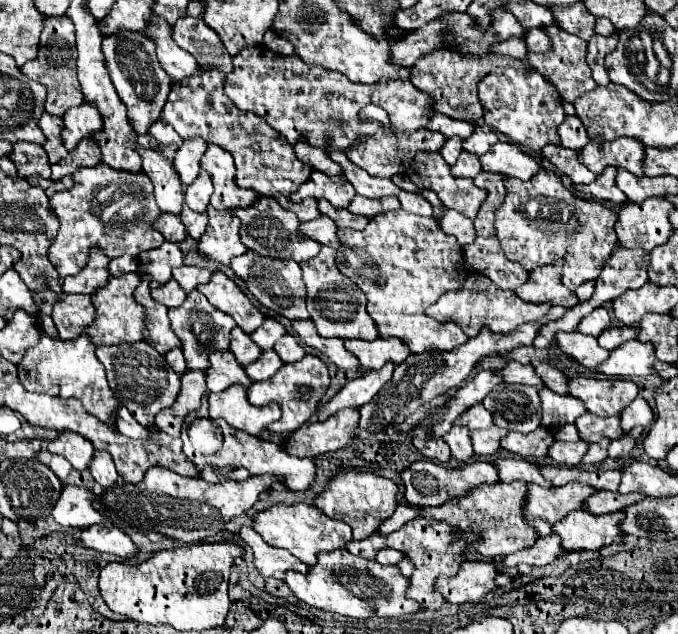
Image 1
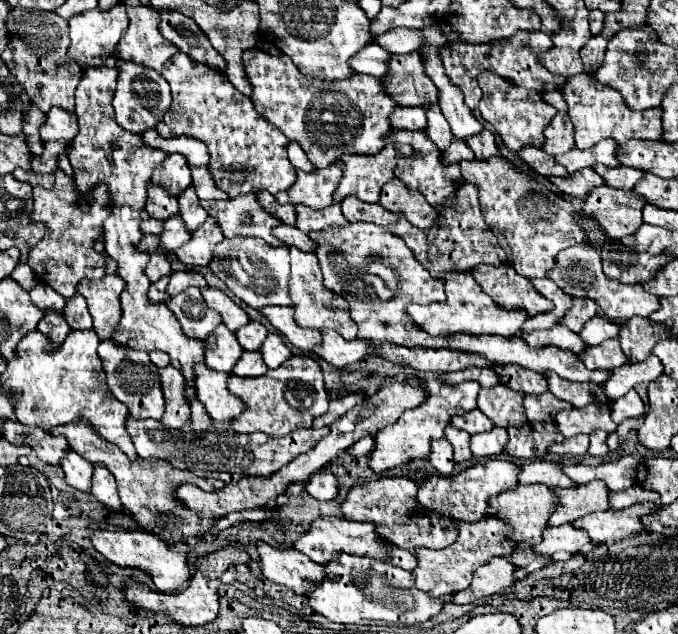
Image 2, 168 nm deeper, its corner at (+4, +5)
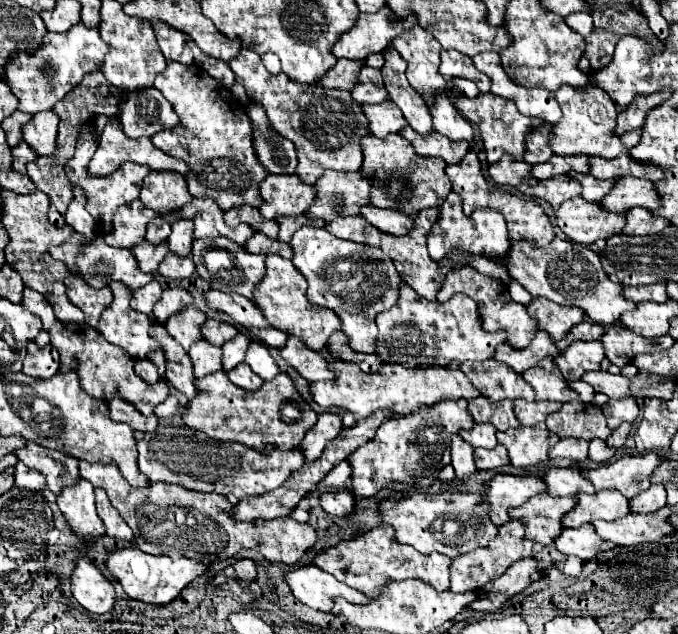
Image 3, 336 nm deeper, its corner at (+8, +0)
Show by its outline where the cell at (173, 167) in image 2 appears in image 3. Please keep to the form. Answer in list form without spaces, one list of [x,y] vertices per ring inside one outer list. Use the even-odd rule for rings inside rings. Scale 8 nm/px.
[[[149,172],[147,180],[143,180],[141,202],[157,214],[175,212],[175,208],[181,208],[187,200],[191,200],[187,182],[177,172]]]

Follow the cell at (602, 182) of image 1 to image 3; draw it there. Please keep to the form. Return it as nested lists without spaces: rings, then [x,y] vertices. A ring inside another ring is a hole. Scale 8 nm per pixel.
[[[561,176],[561,180],[543,180],[535,186],[535,196],[549,202],[551,206],[563,204],[563,200],[579,196],[581,188],[569,176]]]

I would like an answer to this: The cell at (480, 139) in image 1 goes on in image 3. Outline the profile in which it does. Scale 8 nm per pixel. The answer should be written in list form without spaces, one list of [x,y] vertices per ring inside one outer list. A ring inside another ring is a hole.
[[[415,24],[393,40],[395,50],[409,62],[407,80],[421,92],[425,100],[433,100],[437,92],[445,92],[445,78],[439,76],[439,42]]]

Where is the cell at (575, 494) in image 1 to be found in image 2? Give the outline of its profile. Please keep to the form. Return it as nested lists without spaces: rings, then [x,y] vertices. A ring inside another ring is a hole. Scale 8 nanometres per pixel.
[[[591,481],[587,485],[575,485],[575,487],[555,487],[553,493],[557,495],[557,511],[551,513],[547,525],[557,527],[563,523],[571,523],[579,517],[585,517],[587,513],[605,511],[609,509],[607,503],[607,485],[603,481]]]

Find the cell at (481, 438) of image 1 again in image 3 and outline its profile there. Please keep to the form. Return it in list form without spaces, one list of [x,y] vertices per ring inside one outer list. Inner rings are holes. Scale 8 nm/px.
[[[495,446],[493,450],[477,448],[475,450],[475,466],[477,470],[495,470],[509,464],[509,454],[503,446]]]

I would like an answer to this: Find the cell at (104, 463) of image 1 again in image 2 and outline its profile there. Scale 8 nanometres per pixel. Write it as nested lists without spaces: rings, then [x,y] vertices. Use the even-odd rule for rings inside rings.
[[[95,465],[95,471],[93,471],[93,485],[91,485],[91,493],[109,509],[115,509],[115,511],[121,511],[123,505],[119,501],[119,495],[117,495],[117,483],[115,483],[115,477],[111,475],[111,471],[105,467],[105,465]]]

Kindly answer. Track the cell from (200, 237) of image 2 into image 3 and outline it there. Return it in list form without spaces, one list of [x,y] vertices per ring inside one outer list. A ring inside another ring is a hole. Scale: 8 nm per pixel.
[[[167,254],[167,256],[163,258],[163,262],[159,264],[157,272],[159,272],[161,276],[173,278],[173,280],[175,280],[175,278],[189,278],[189,276],[193,276],[193,272],[195,272],[195,264],[191,264],[191,256],[179,260],[179,256]]]

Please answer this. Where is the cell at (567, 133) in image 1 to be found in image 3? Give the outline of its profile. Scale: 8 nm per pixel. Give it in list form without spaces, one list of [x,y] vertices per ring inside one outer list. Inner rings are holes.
[[[543,124],[537,132],[533,130],[527,138],[525,138],[525,154],[523,160],[527,164],[539,164],[551,158],[551,150],[547,148],[547,136],[551,136],[551,124]]]

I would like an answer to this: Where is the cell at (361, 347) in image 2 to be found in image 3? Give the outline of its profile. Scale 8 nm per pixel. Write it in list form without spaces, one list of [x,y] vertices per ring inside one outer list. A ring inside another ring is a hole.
[[[295,336],[287,338],[287,344],[281,348],[281,358],[309,382],[331,380],[327,364],[333,360],[325,352],[311,352],[309,348],[303,348],[301,340],[295,340]]]

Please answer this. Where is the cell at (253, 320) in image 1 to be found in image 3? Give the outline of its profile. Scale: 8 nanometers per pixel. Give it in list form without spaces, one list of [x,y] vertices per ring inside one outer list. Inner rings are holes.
[[[207,320],[201,328],[201,334],[207,342],[215,344],[215,346],[223,346],[227,340],[231,340],[237,334],[237,328],[225,322],[217,322],[217,320]]]

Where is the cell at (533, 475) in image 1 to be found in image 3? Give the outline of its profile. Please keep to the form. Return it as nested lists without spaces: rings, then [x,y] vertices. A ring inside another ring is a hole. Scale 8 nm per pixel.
[[[561,468],[561,470],[549,470],[549,474],[543,476],[547,482],[547,494],[551,496],[573,496],[581,490],[587,494],[595,494],[595,488],[585,478],[585,474],[577,468]]]

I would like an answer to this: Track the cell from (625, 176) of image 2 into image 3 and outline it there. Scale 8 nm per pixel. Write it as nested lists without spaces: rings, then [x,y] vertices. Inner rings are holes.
[[[567,172],[567,176],[581,182],[581,186],[583,186],[581,196],[587,202],[599,202],[603,196],[607,196],[607,192],[611,192],[611,184],[615,184],[615,180],[595,180],[591,174]]]

